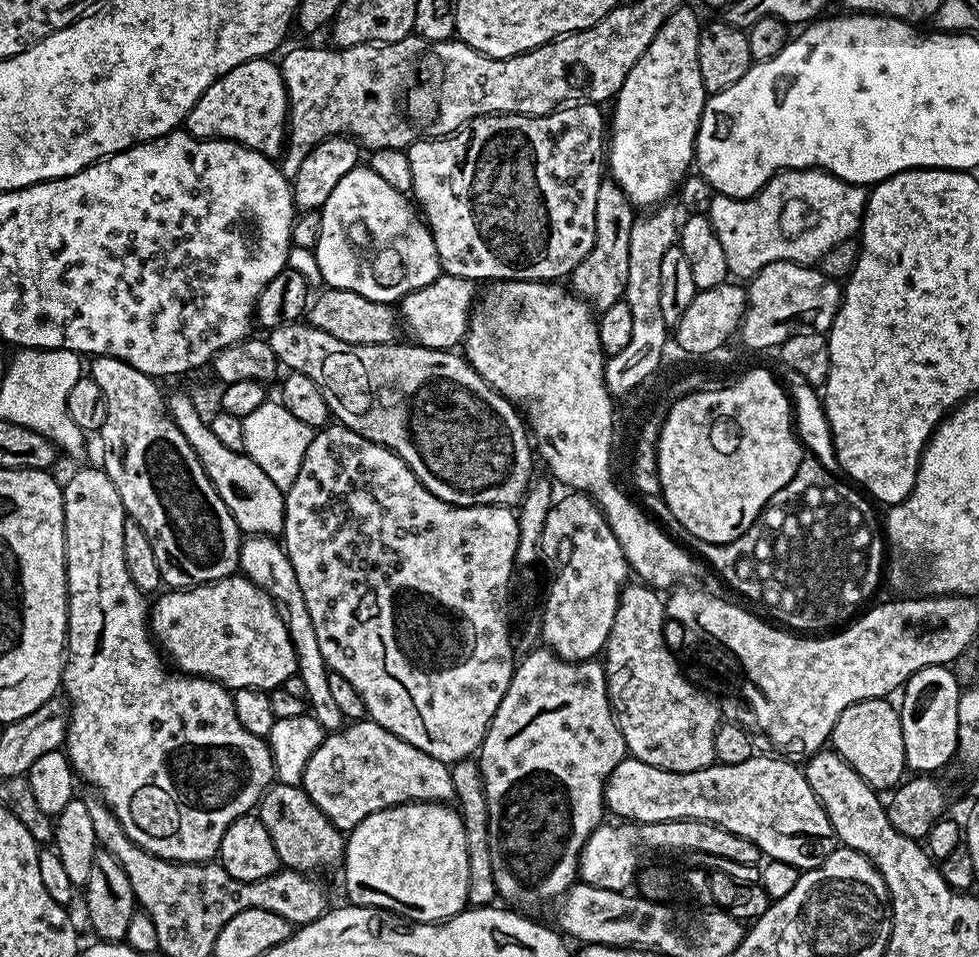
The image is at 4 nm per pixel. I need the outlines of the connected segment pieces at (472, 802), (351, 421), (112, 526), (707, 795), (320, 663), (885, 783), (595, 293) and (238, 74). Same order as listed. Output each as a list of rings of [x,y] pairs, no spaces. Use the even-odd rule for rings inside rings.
[[[476,758],[457,760],[451,765],[451,770],[450,782],[454,782],[454,800],[466,830],[468,904],[474,908],[486,908],[497,903],[498,893],[494,882],[494,862],[490,858],[490,806],[486,802],[484,775],[479,759]]]
[[[307,322],[280,324],[267,333],[266,339],[270,350],[274,350],[274,354],[280,359],[281,365],[285,369],[298,374],[306,374],[306,378],[310,378],[319,386],[328,403],[329,413],[339,423],[358,434],[362,434],[366,439],[373,440],[376,444],[386,446],[394,454],[398,454],[398,458],[402,458],[402,462],[406,462],[406,466],[410,466],[412,473],[420,479],[422,486],[426,486],[426,490],[430,490],[430,494],[442,498],[442,502],[456,504],[460,508],[503,501],[504,487],[511,482],[512,475],[516,472],[516,423],[519,422],[521,413],[513,401],[506,399],[502,393],[495,392],[472,369],[472,365],[468,363],[463,355],[452,350],[421,348],[415,342],[407,342],[408,344],[403,344],[403,342],[394,344],[351,344],[350,342],[342,342],[339,338],[334,338],[334,334],[326,334],[326,330],[318,330],[314,325]]]
[[[103,467],[84,468],[81,472],[74,473],[68,481],[65,479],[62,487],[64,490],[64,561],[68,564],[68,639],[62,692],[70,701],[66,737],[68,762],[79,779],[81,776],[86,783],[93,784],[100,791],[97,792],[99,799],[108,805],[109,810],[118,818],[118,822],[122,822],[122,830],[126,830],[128,837],[138,846],[142,846],[142,850],[163,860],[177,860],[180,864],[203,864],[215,861],[226,830],[230,830],[230,826],[238,818],[249,815],[259,805],[265,792],[272,787],[276,774],[272,750],[265,737],[250,734],[250,730],[241,726],[233,693],[223,684],[216,680],[208,680],[205,676],[181,674],[166,663],[150,631],[149,601],[144,601],[147,600],[145,593],[141,592],[140,587],[130,578],[130,570],[126,570],[126,554],[122,554],[122,534],[126,513],[114,482],[110,482]]]
[[[754,754],[748,760],[737,764],[713,762],[709,768],[693,772],[668,771],[661,767],[650,766],[626,756],[608,776],[605,784],[604,798],[607,809],[616,812],[619,819],[642,824],[659,824],[674,820],[705,820],[711,824],[730,830],[730,834],[738,834],[754,846],[769,861],[777,864],[788,864],[791,868],[807,870],[816,868],[838,846],[836,831],[826,814],[824,807],[818,802],[814,790],[810,790],[810,782],[806,782],[803,771],[795,768],[793,761],[775,754],[760,756]]]
[[[249,535],[240,546],[239,571],[276,601],[284,617],[296,651],[298,680],[306,693],[306,698],[308,694],[308,704],[312,707],[309,708],[311,716],[326,730],[339,730],[345,727],[346,717],[342,714],[342,710],[338,710],[338,702],[334,702],[334,694],[330,694],[328,681],[330,669],[322,658],[322,650],[318,650],[318,634],[314,634],[314,622],[310,622],[310,610],[306,610],[306,598],[302,598],[302,590],[298,586],[298,574],[294,574],[294,566],[284,550],[283,543],[271,536]]]
[[[888,698],[863,700],[846,706],[836,719],[836,725],[830,737],[831,747],[844,761],[877,790],[892,790],[905,779],[906,749],[903,745],[902,722],[897,705]]]
[[[611,178],[601,180],[594,202],[594,230],[590,233],[592,245],[581,255],[584,257],[577,262],[576,269],[575,264],[571,269],[572,284],[570,283],[571,291],[593,309],[603,310],[624,299],[629,273],[630,232],[637,217],[634,205],[616,185],[616,181]]]
[[[257,58],[242,62],[204,91],[188,111],[186,130],[200,140],[234,140],[250,150],[276,158],[286,148],[287,120],[288,91],[280,65],[268,58]]]

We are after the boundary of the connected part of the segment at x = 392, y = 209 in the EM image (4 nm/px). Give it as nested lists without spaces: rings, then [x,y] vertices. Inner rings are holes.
[[[370,166],[350,170],[334,186],[330,198],[319,209],[320,233],[314,249],[316,268],[327,287],[354,290],[362,298],[395,305],[406,294],[430,286],[442,275],[438,250],[408,200],[405,193],[378,178]]]

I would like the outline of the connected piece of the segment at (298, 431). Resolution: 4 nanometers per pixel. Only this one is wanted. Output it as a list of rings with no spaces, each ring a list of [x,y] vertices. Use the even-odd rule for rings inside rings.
[[[265,402],[254,410],[254,414],[243,417],[243,421],[244,451],[251,460],[258,462],[258,466],[262,466],[262,474],[266,474],[274,486],[287,490],[298,478],[298,470],[302,470],[306,450],[314,435],[313,428],[294,418],[294,414],[279,402]]]

